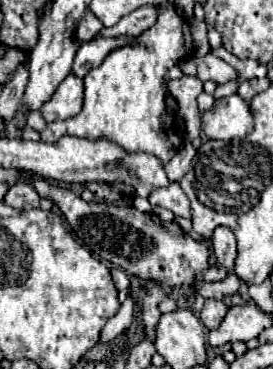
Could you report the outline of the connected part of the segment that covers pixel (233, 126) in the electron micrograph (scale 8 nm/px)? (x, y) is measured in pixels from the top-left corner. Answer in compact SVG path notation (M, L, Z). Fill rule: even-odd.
M238 94L216 100L214 106L202 114L202 130L214 140L244 138L252 128L250 108Z

